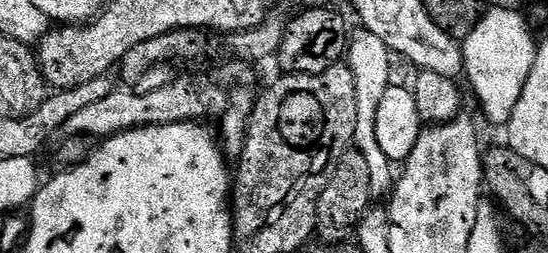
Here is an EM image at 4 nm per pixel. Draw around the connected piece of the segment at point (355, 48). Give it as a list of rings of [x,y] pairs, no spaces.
[[[360,27],[359,32],[352,31],[349,36],[349,43],[345,53],[345,63],[355,75],[355,90],[357,92],[357,130],[355,131],[354,147],[361,154],[365,154],[365,162],[369,166],[369,178],[371,179],[371,195],[379,198],[386,197],[393,187],[393,172],[391,168],[393,161],[385,158],[380,143],[377,142],[377,106],[381,98],[385,98],[385,90],[392,87],[391,60],[393,53],[391,49],[377,38],[368,28]]]

